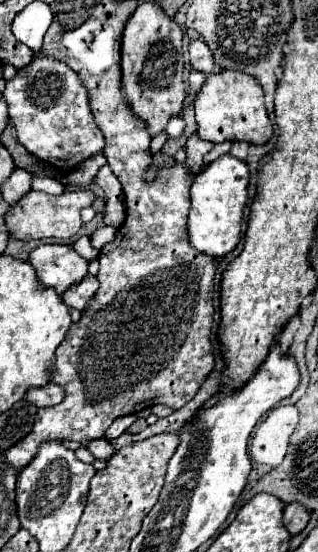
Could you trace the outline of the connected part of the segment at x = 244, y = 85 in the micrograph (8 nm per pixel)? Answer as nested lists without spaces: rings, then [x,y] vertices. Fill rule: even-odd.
[[[221,71],[207,79],[195,97],[195,119],[199,137],[211,143],[245,141],[253,145],[265,145],[273,137],[273,127],[267,119],[261,85],[251,75],[237,71]]]

